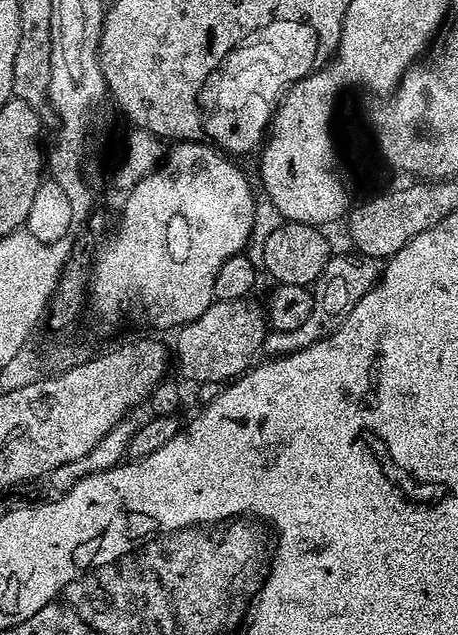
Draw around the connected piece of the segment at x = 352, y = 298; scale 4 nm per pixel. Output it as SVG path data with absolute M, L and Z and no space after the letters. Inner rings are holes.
M356 251L348 252L341 253L338 257L337 254L330 256L327 267L312 286L313 310L311 315L307 315L307 320L301 326L295 327L295 331L274 329L266 332L263 346L266 354L288 355L299 352L303 347L311 347L311 343L315 343L320 337L325 337L338 329L343 323L343 319L347 319L347 315L351 315L355 303L359 303L359 299L363 299L363 295L367 295L367 291L371 291L373 286L381 280L382 258L362 257Z

